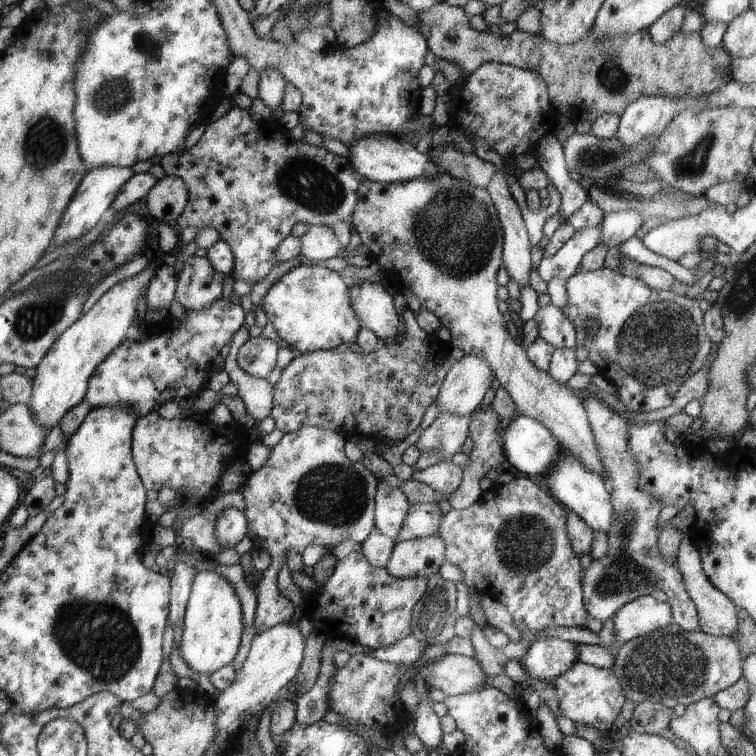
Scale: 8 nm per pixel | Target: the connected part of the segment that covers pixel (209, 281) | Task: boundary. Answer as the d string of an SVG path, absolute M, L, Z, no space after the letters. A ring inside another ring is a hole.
M188 257L183 262L183 270L177 275L177 287L175 299L187 310L199 311L203 308L210 308L214 300L218 300L224 292L222 288L222 278L224 274L218 272L211 261L206 257Z

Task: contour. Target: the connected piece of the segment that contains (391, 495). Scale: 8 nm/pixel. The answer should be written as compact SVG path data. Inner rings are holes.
M380 483L380 490L376 491L376 512L375 521L376 529L383 535L395 538L403 528L404 520L406 520L407 512L410 510L410 501L404 491L398 487L391 487L386 483Z

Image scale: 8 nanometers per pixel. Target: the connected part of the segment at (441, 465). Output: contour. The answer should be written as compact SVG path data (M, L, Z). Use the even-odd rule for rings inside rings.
M452 460L440 461L430 468L415 470L412 479L427 484L446 498L458 491L463 482L463 468Z

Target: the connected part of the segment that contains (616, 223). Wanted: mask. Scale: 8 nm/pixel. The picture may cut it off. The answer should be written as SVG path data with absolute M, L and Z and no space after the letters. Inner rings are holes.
M634 209L605 214L600 224L599 244L604 244L607 250L612 246L621 245L632 238L636 232L640 232L640 226L644 220L639 210Z

